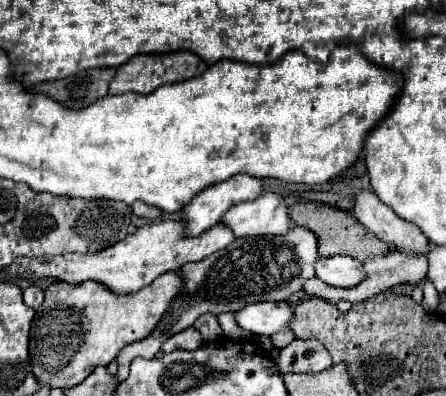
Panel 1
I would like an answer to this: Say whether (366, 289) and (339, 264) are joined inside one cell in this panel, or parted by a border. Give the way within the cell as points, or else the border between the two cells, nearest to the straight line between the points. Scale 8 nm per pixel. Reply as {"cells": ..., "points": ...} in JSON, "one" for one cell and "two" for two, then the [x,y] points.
{"cells":"two","points":[[316,277],[320,278],[326,285],[331,285],[332,287],[339,287],[344,289],[352,288],[356,285],[359,285],[365,279],[364,262]]}

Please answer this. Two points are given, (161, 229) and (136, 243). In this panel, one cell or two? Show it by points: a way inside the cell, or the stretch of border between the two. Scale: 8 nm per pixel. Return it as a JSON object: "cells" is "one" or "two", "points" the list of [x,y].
{"cells":"one","points":[[149,242]]}

